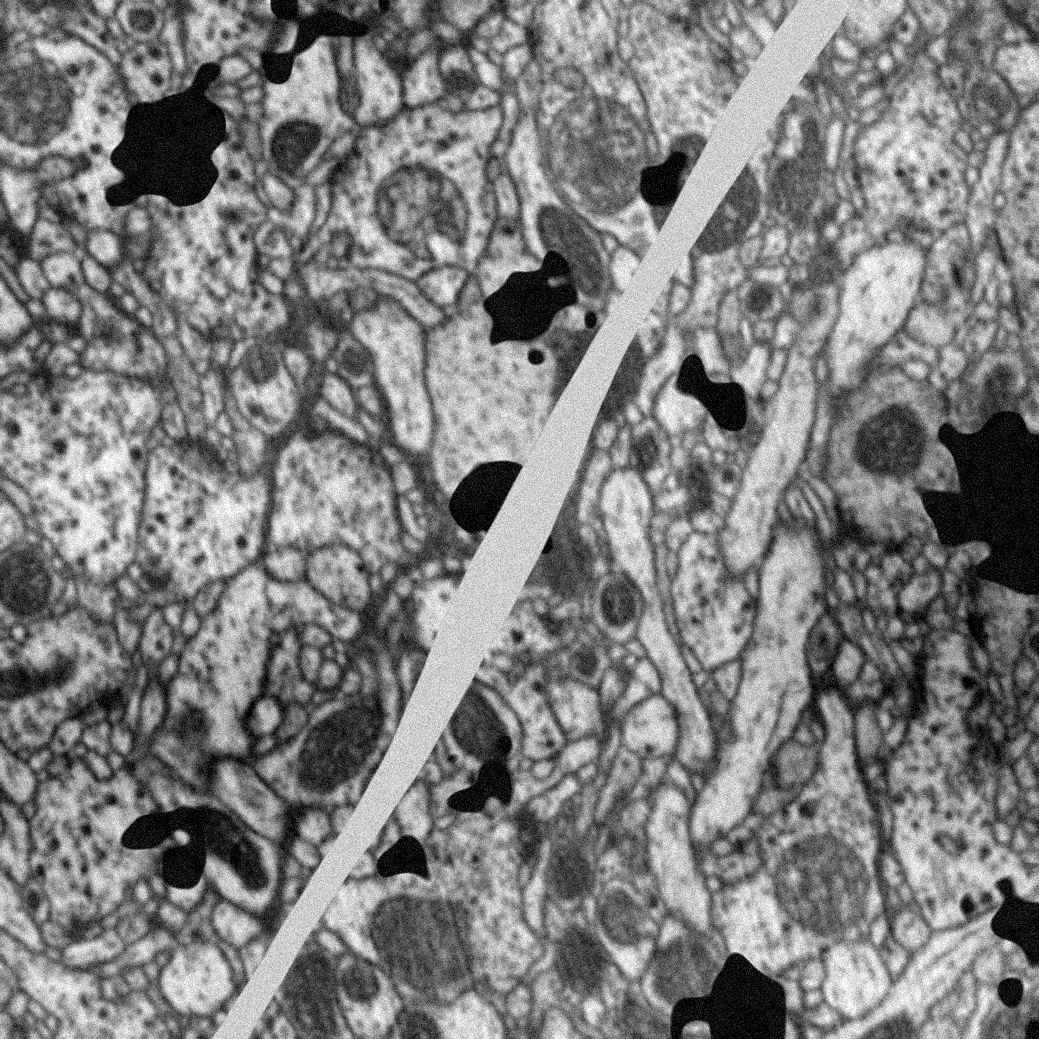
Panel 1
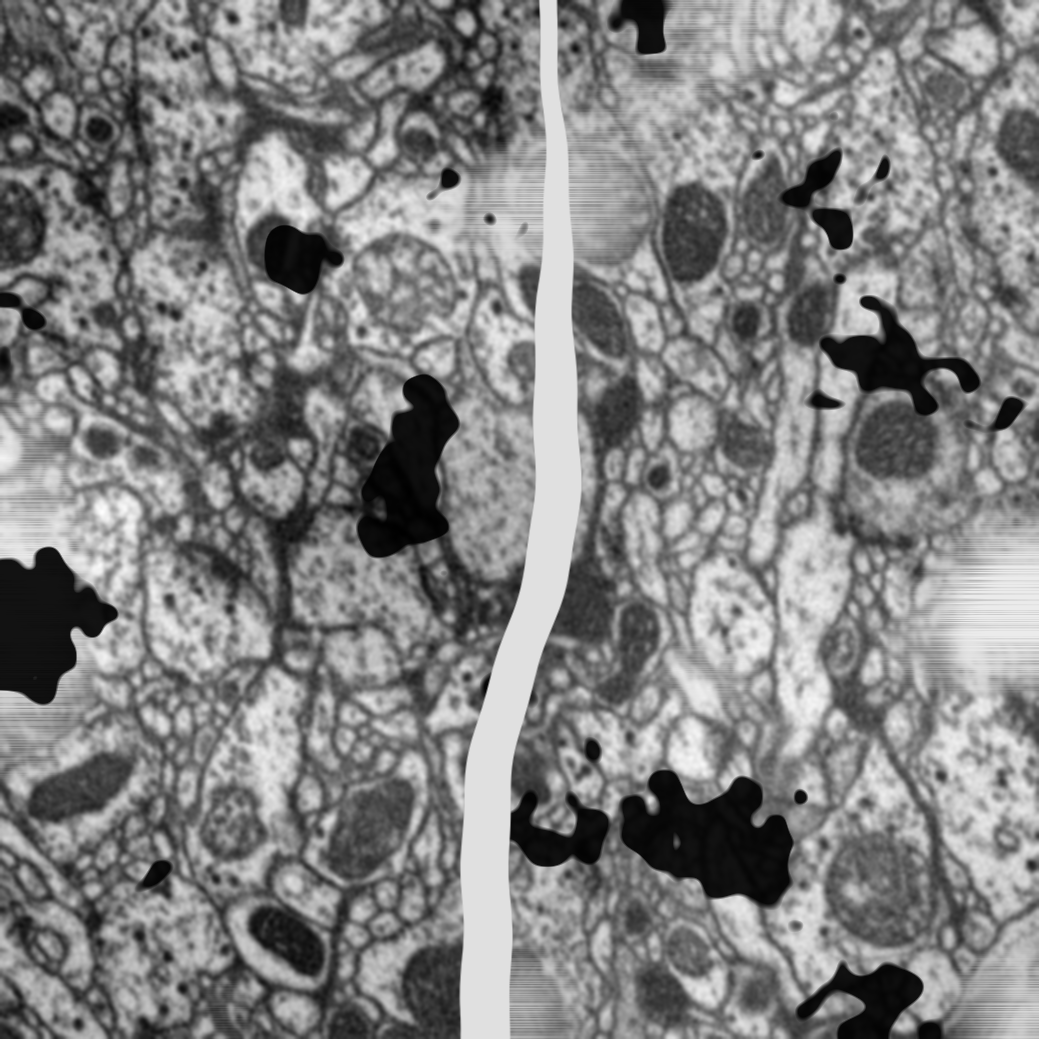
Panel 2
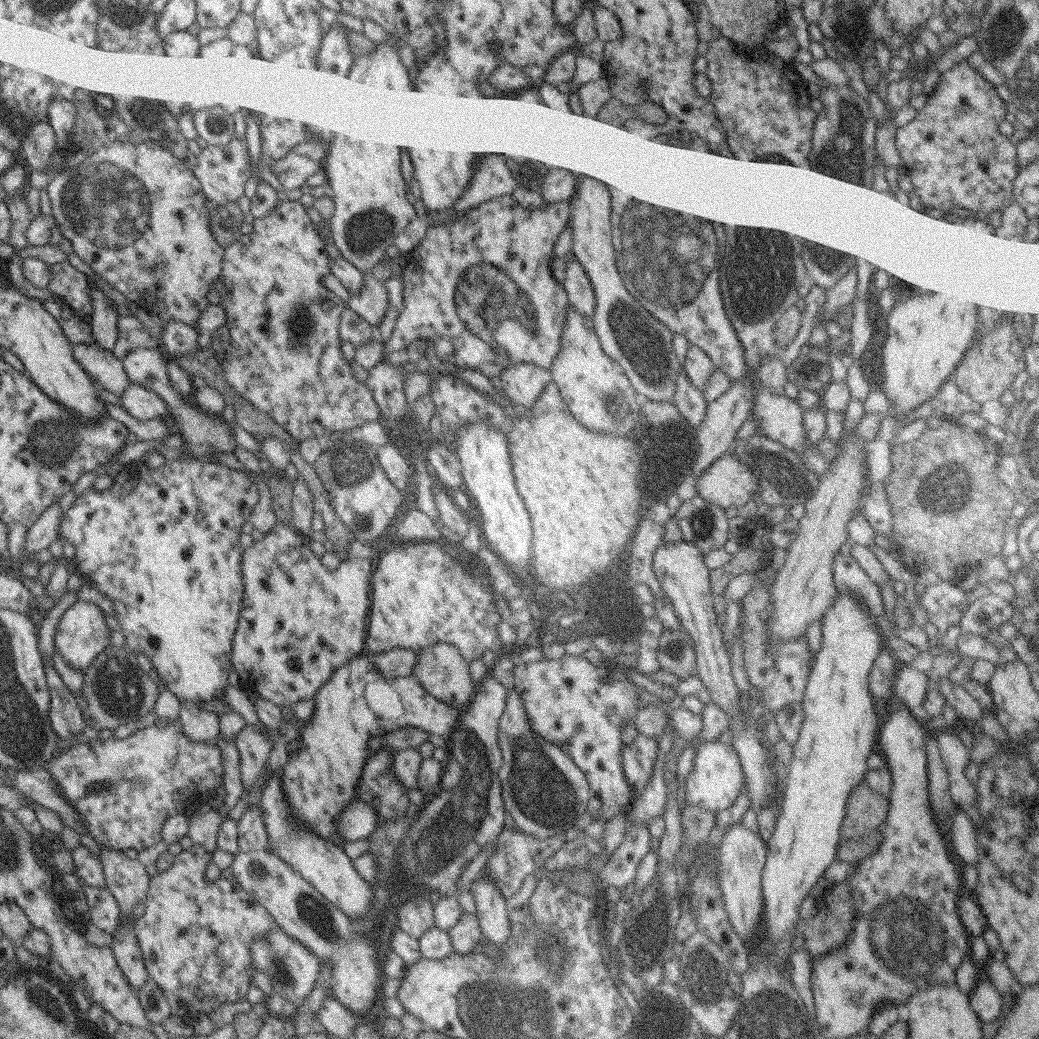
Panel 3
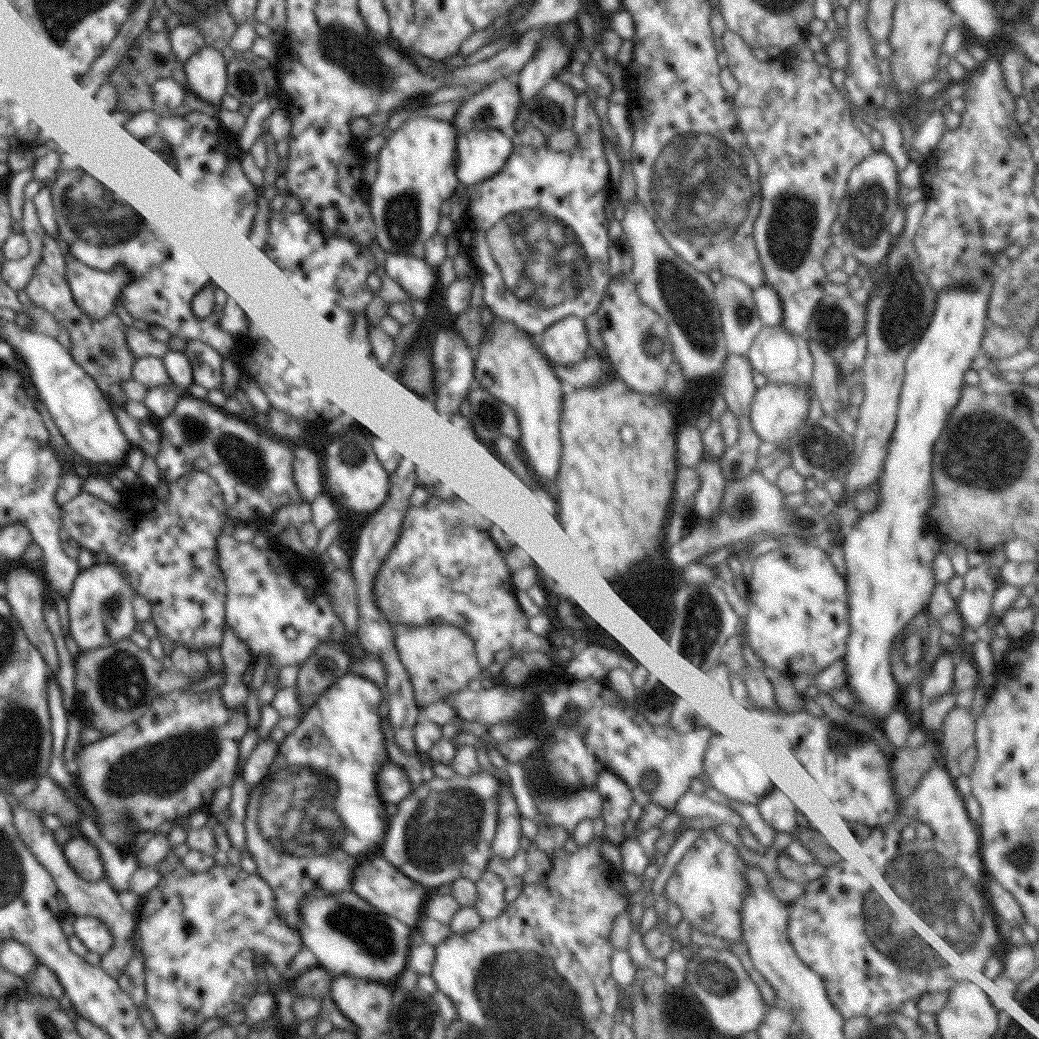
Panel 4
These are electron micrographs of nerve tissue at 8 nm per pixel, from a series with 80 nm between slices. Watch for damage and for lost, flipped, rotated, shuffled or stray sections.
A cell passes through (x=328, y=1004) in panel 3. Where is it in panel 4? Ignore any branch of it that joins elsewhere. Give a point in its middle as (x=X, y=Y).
(x=367, y=1005)

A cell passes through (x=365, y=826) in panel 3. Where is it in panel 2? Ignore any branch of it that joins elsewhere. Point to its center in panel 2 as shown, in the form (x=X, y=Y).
(x=310, y=797)

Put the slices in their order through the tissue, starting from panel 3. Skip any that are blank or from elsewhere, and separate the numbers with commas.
3, 1, 2, 4

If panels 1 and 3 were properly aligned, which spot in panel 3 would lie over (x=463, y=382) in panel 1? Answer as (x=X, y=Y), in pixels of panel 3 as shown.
(x=558, y=483)

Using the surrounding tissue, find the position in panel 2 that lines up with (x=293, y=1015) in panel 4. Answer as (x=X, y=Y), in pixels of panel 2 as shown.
(x=238, y=1028)

